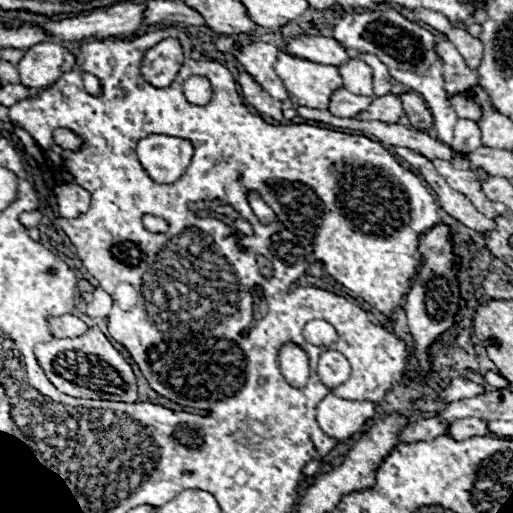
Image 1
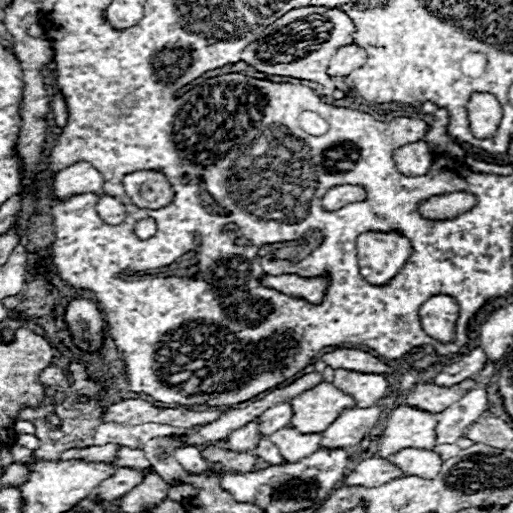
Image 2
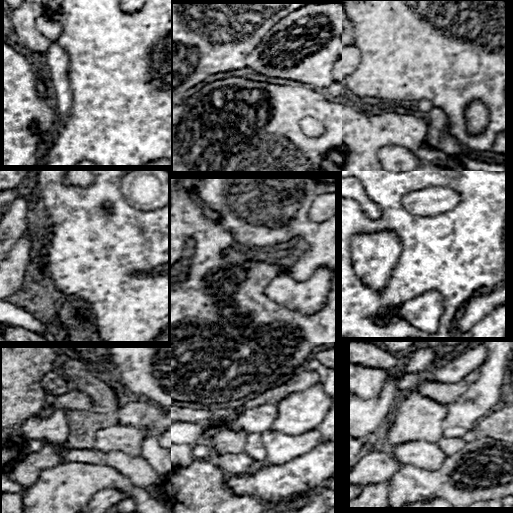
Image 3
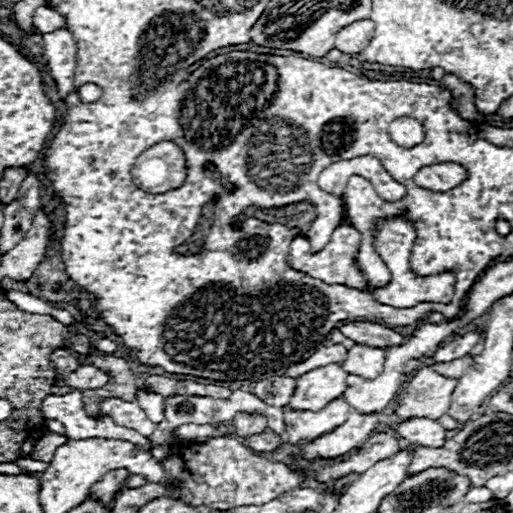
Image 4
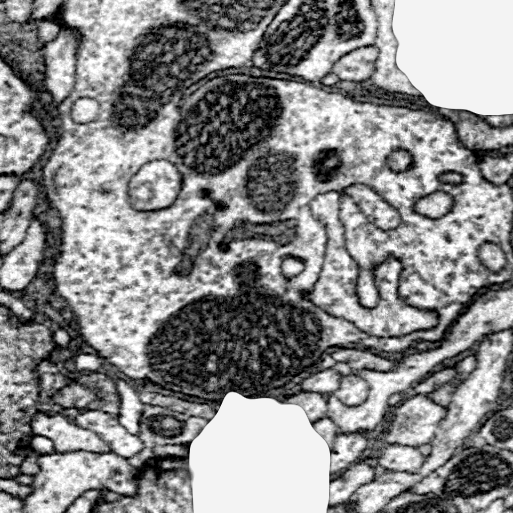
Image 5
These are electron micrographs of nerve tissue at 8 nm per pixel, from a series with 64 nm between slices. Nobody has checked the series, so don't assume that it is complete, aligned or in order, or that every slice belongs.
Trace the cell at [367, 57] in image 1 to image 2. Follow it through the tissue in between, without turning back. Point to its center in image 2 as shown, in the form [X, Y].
[268, 452]

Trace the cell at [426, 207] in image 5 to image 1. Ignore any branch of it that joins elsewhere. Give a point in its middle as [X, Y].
[64, 138]

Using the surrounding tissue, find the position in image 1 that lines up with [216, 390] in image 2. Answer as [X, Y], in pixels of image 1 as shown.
[378, 166]

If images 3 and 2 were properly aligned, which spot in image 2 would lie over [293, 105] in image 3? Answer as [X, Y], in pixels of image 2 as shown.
[292, 101]

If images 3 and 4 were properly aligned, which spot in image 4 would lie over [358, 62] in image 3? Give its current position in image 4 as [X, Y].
[368, 34]

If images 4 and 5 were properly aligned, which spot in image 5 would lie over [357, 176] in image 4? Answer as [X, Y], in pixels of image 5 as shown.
[350, 203]

